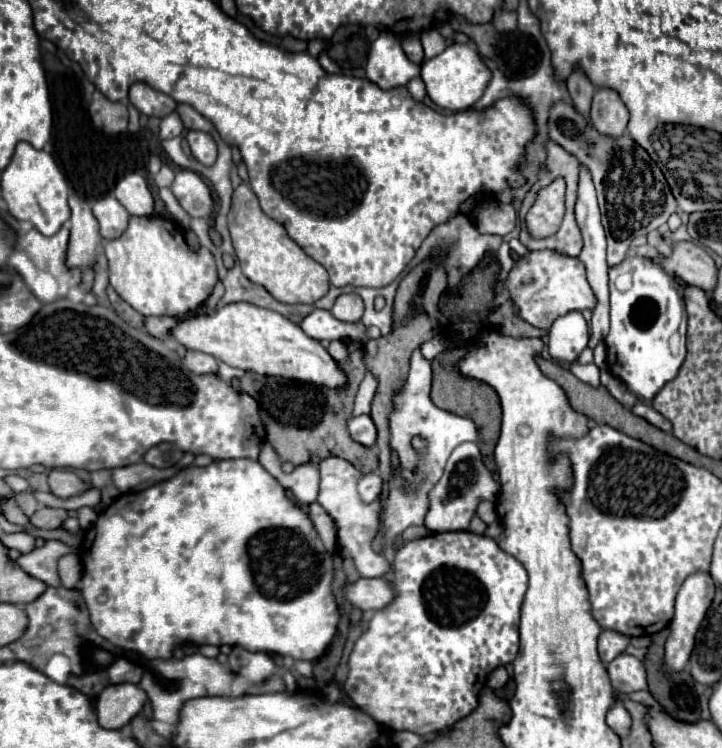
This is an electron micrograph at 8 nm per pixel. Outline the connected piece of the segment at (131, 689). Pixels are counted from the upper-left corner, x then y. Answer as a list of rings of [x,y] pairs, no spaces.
[[[111,684],[99,696],[95,704],[97,720],[101,728],[121,730],[143,708],[147,696],[135,684]]]

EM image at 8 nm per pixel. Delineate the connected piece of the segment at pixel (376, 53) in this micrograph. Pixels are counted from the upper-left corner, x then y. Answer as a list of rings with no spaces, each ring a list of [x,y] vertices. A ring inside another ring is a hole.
[[[381,32],[381,36],[371,44],[367,56],[367,80],[383,90],[407,86],[407,82],[419,76],[419,66],[409,62],[401,42],[391,32]]]

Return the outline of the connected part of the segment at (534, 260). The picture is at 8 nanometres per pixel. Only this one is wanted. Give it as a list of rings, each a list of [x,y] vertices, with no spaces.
[[[539,250],[519,256],[503,284],[519,312],[519,318],[533,324],[535,328],[549,328],[555,318],[573,310],[593,308],[595,304],[581,260],[559,254],[555,250]]]

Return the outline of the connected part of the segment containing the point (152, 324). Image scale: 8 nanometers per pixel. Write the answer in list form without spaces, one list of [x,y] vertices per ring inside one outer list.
[[[147,316],[145,318],[145,330],[159,340],[169,340],[169,328],[173,328],[173,324],[177,324],[177,320],[169,316]]]

